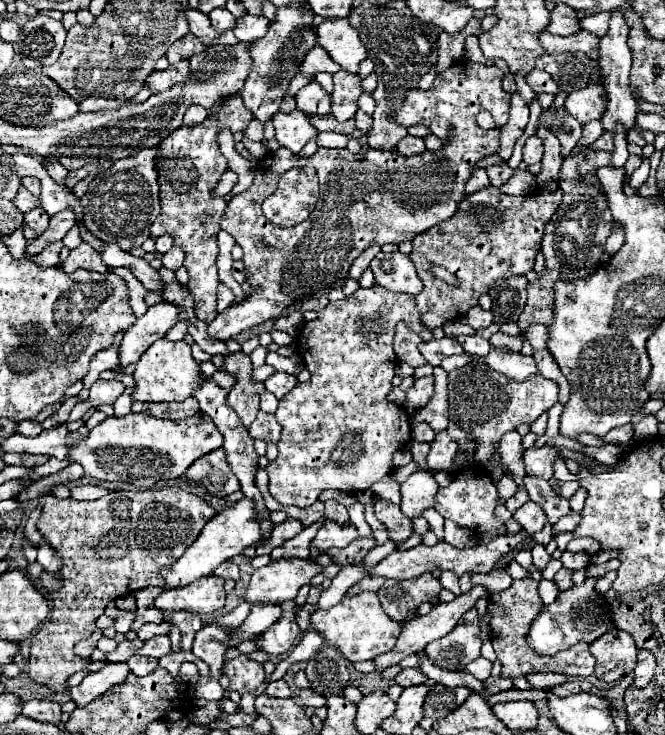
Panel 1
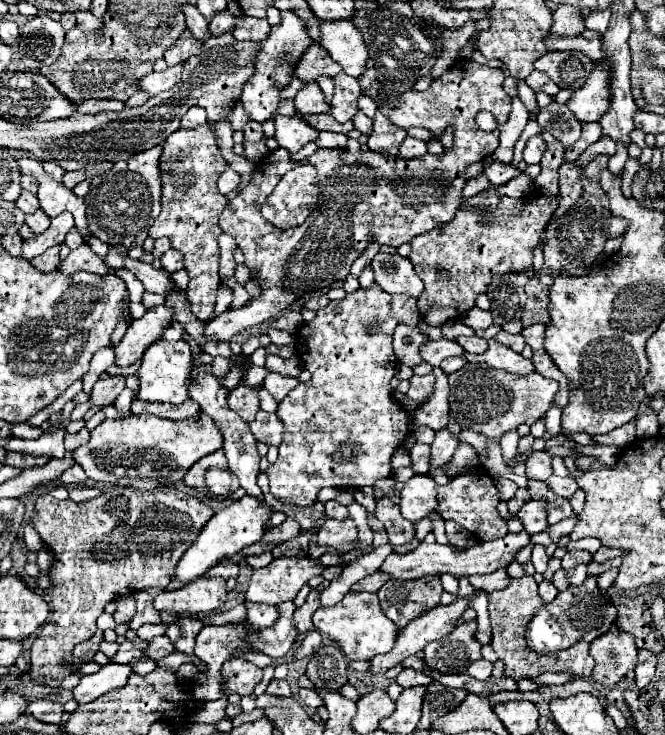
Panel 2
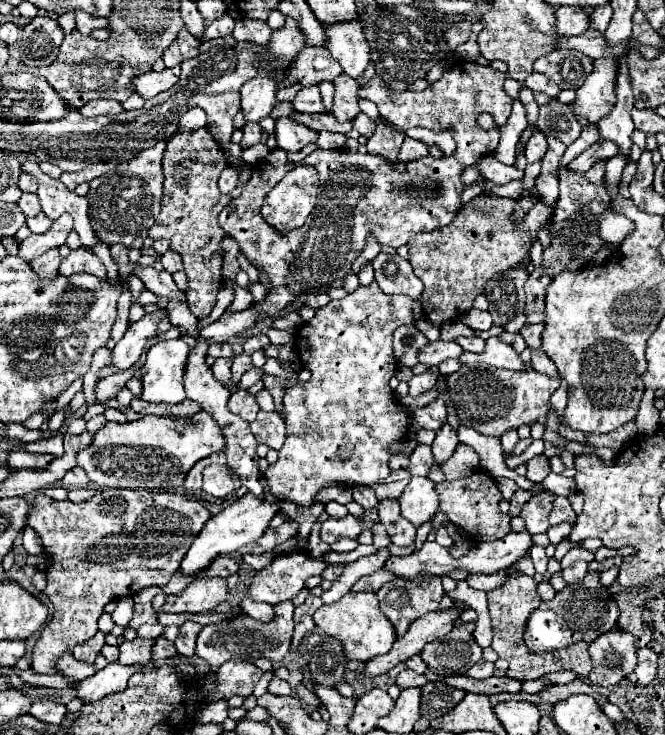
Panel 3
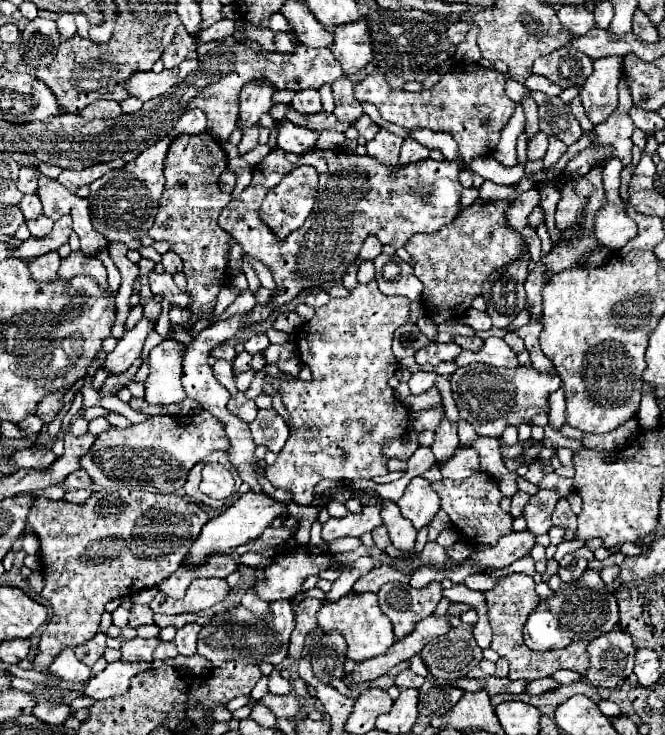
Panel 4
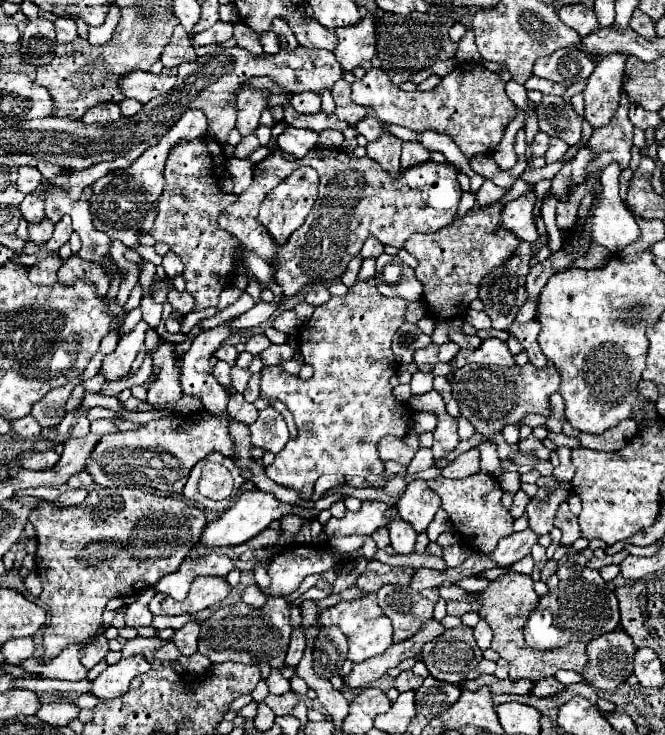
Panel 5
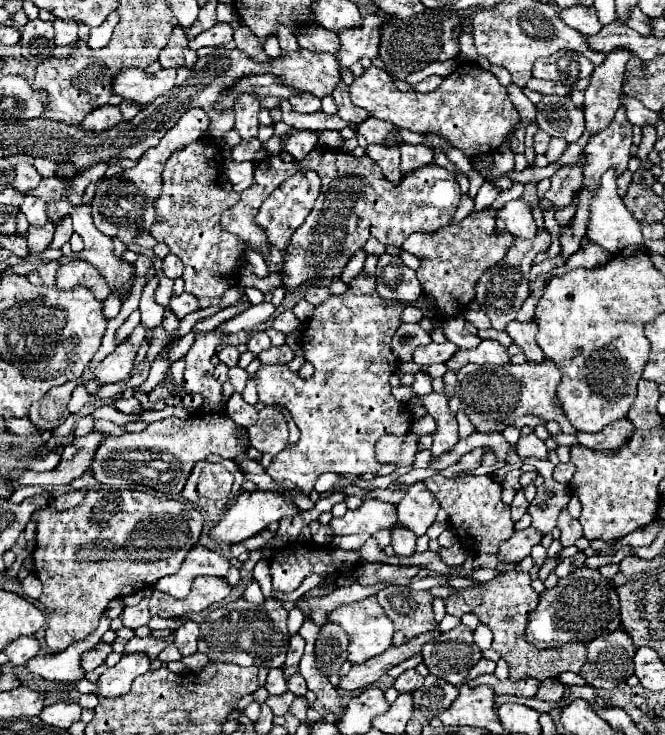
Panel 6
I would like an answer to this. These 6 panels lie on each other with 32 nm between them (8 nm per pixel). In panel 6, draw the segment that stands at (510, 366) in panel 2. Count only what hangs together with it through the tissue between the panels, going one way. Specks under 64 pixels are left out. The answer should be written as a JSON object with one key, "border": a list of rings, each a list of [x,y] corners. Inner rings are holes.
{"border":[[[482,340],[472,350],[458,350],[452,360],[446,362],[446,368],[452,372],[458,372],[466,364],[510,364],[508,352],[504,346],[500,346],[496,340]]]}

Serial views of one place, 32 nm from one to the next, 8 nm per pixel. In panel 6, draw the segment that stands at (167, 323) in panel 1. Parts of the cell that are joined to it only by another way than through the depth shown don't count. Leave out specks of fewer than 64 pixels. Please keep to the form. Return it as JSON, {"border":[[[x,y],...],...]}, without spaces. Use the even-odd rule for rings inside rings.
{"border":[[[138,326],[124,344],[120,344],[112,354],[108,354],[92,370],[90,380],[98,382],[98,386],[106,386],[106,384],[116,384],[116,382],[122,382],[122,380],[130,378],[132,360],[134,360],[132,356],[138,352],[142,340],[144,340],[144,328]]]}

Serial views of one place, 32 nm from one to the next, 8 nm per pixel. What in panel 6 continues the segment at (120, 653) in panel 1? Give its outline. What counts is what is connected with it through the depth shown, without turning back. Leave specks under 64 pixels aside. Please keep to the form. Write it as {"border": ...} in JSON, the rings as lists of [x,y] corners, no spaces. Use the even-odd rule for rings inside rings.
{"border":[[[148,636],[144,638],[132,638],[126,644],[126,652],[146,652],[150,661],[157,659],[160,650],[165,648],[167,642],[164,639]]]}

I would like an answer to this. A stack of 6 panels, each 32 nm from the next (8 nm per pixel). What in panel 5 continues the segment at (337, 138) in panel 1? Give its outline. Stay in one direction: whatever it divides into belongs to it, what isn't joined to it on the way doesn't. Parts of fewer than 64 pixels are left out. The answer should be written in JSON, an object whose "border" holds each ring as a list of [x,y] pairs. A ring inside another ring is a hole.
{"border":[[[324,130],[324,132],[320,132],[318,146],[322,146],[322,148],[340,148],[342,142],[344,142],[342,132],[336,132],[336,130]]]}

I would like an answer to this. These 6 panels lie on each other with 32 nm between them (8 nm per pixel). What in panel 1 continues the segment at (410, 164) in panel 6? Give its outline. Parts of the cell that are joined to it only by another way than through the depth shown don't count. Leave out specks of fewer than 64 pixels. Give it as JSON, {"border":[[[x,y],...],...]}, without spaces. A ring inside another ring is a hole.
{"border":[[[406,136],[400,140],[398,144],[398,152],[402,156],[414,156],[414,154],[424,154],[426,152],[426,146],[424,146],[424,140],[422,138],[416,138],[416,136]]]}

